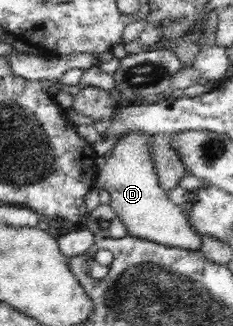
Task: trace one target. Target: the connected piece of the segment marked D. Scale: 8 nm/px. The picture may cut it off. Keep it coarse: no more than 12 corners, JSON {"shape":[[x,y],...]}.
{"shape":[[122,135],[96,186],[127,234],[201,250],[160,187],[148,142]]}

